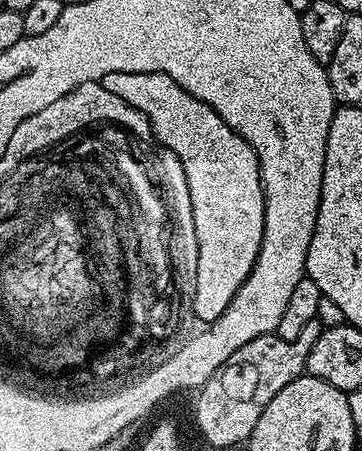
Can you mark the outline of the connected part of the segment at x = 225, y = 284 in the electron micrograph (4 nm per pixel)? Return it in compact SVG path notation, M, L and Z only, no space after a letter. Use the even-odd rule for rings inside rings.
M182 88L178 106L186 108L186 114L182 116L178 110L172 114L172 124L176 122L174 142L169 145L174 147L174 153L184 164L184 176L188 180L188 192L192 192L192 216L196 219L196 244L199 245L199 275L198 277L198 314L204 321L216 321L232 304L232 296L244 284L244 280L252 272L256 256L262 247L264 236L264 220L266 219L266 196L262 193L262 171L258 169L258 154L250 146L248 140L244 140L221 118L208 104L196 100L187 90ZM182 124L188 128L184 134L178 130Z

